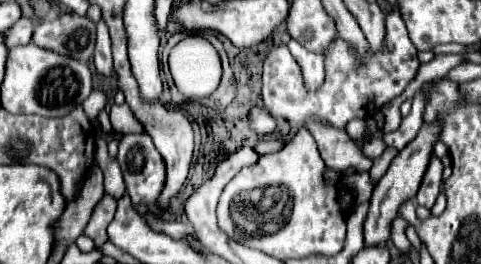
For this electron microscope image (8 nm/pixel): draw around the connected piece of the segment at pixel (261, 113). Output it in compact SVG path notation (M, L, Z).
M254 108L250 116L252 116L252 128L256 134L272 134L276 130L276 122L270 118L266 108Z

